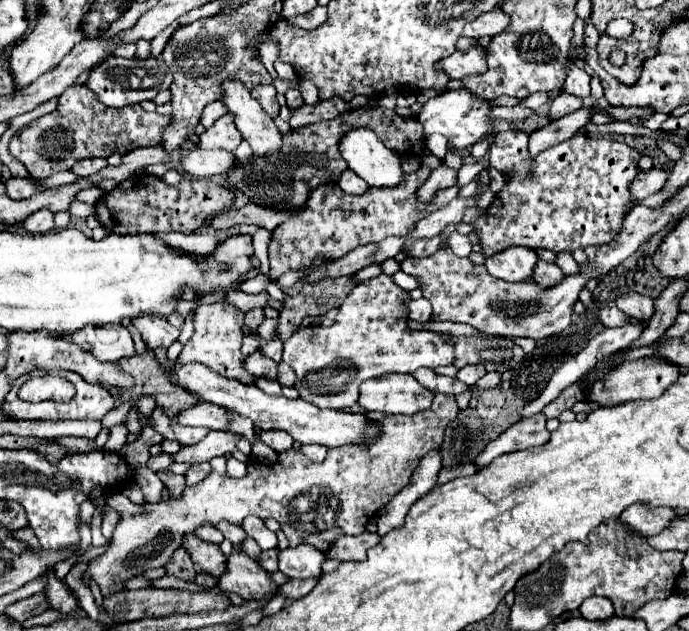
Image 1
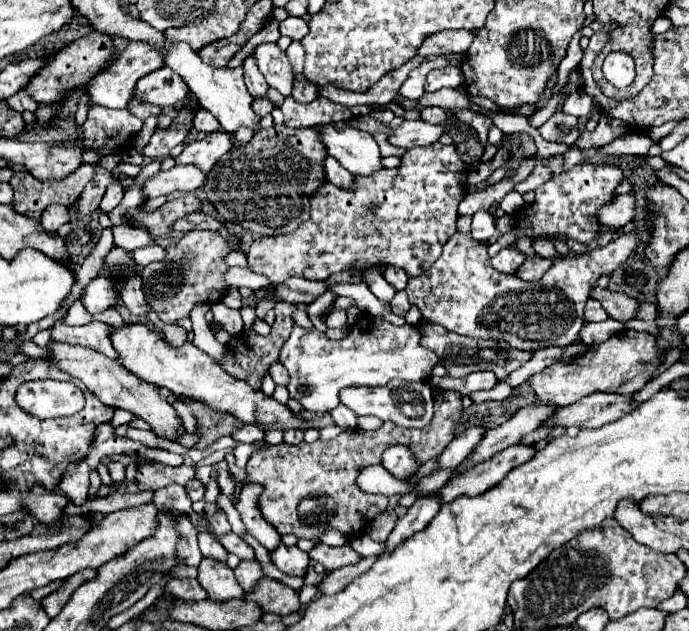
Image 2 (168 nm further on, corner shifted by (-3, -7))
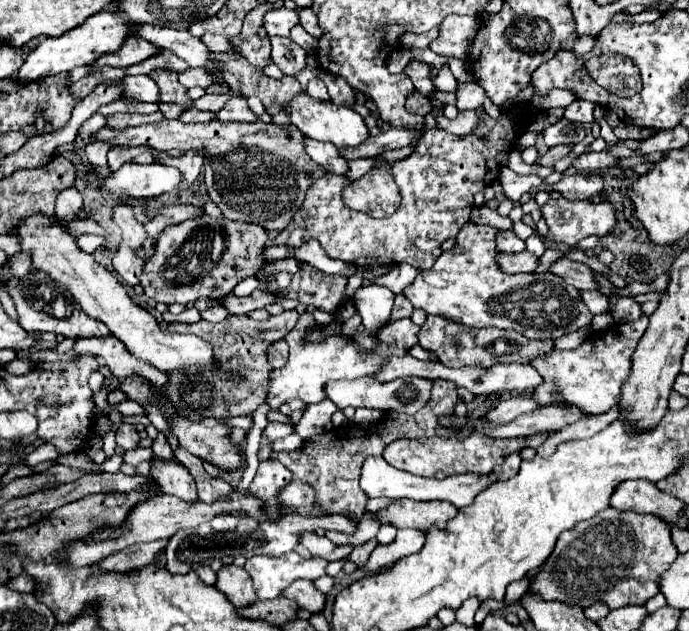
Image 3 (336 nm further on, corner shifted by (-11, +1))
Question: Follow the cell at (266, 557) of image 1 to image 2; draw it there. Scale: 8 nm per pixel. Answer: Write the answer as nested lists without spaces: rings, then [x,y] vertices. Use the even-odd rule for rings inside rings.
[[[229,532],[229,534],[225,534],[225,536],[215,536],[215,538],[227,548],[227,552],[239,556],[241,560],[251,560],[251,558],[255,558],[253,548],[251,548],[243,538],[239,538],[237,534]]]

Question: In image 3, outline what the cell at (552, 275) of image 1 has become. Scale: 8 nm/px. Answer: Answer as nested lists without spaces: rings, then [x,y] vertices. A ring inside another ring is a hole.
[[[527,250],[519,252],[519,254],[503,254],[497,252],[499,258],[495,258],[499,270],[507,272],[507,274],[517,274],[517,272],[535,272],[535,268],[539,266],[539,258],[529,254]]]

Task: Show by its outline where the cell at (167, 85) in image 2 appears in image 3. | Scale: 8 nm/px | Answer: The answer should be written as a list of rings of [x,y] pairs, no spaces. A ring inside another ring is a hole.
[[[189,68],[179,74],[179,82],[183,82],[183,86],[187,86],[187,88],[195,88],[195,86],[207,88],[215,82],[215,76],[211,72],[207,72],[205,68]]]

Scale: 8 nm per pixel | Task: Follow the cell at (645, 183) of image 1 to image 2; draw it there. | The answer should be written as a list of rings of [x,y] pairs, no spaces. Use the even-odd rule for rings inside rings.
[[[627,192],[611,200],[607,206],[599,208],[599,224],[609,228],[621,228],[625,226],[635,212],[635,192]]]

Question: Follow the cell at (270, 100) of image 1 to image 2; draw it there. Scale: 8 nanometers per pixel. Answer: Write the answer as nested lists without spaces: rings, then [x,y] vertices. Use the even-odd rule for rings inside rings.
[[[249,56],[249,58],[243,62],[243,66],[245,66],[245,86],[247,86],[249,94],[251,94],[253,98],[265,98],[267,92],[269,92],[269,86],[267,86],[263,74],[259,72],[259,68],[257,68],[257,64],[255,64],[255,58]]]

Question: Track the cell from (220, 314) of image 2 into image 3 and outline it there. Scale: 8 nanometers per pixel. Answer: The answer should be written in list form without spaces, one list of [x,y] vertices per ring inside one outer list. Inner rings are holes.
[[[219,304],[201,312],[201,320],[207,320],[207,322],[223,322],[227,316],[229,316],[227,310],[223,310]]]

